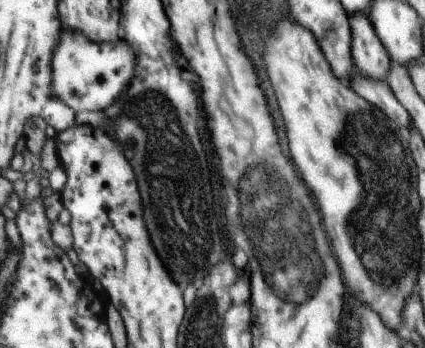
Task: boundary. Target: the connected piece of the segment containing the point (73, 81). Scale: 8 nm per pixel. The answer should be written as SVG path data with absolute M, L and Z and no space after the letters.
M62 32L62 46L54 52L54 94L77 112L104 111L130 86L138 64L136 50L126 42L96 44L82 32Z

